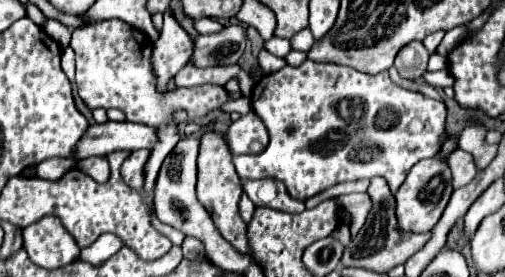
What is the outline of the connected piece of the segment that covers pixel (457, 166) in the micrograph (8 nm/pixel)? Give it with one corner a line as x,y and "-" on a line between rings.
460,147
450,151
444,161
446,161
446,165
452,171
452,187
454,189
460,189
462,185
468,185
480,171
476,167
474,157
470,153
466,153
464,149
460,149

